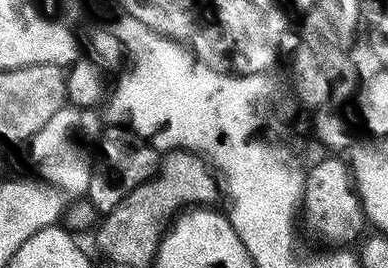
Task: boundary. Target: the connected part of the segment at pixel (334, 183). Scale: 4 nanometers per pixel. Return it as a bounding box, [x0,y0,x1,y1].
[301,155,365,245]

